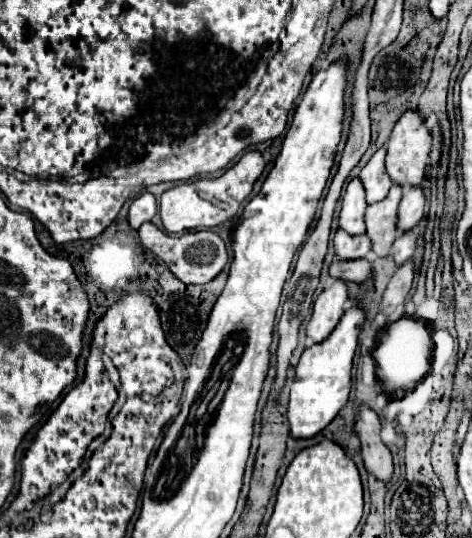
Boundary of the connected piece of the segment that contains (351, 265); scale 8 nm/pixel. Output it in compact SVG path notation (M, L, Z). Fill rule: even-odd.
M335 258L329 266L329 276L333 278L341 278L341 280L355 280L355 282L363 282L371 272L371 264L365 258L357 258L357 260L341 260Z

